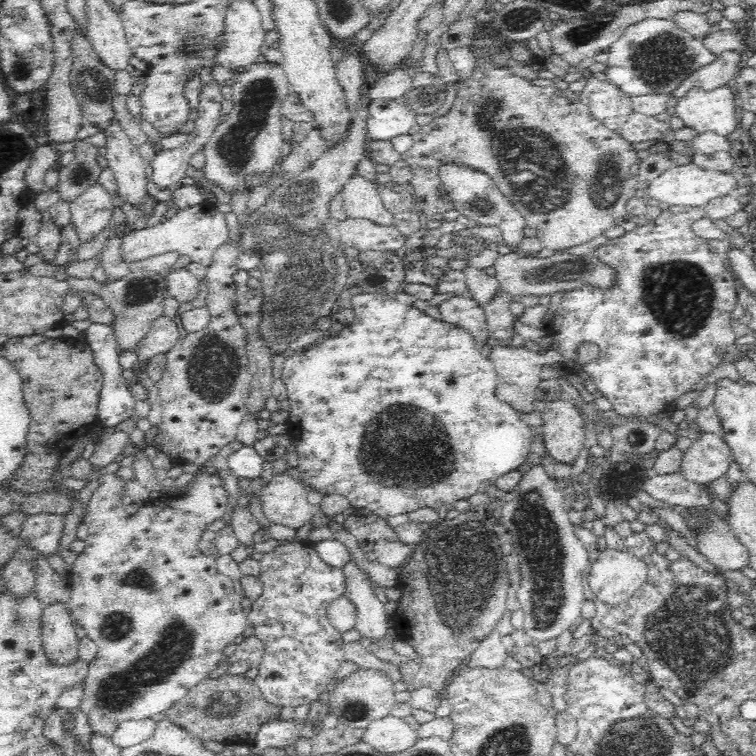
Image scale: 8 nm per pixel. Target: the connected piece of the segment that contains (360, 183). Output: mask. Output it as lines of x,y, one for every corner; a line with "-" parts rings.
354,174
340,194
348,217
370,220
384,227
394,223
395,216
384,207
374,182

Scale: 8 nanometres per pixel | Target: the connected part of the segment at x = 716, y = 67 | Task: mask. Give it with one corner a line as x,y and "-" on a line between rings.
738,51
724,52
718,55
714,62
691,72
671,94
679,99
694,87
713,91
721,86
733,84
737,72
741,69
738,62
740,62

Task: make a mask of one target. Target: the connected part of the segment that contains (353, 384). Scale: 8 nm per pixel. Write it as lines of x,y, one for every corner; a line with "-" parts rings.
382,293
355,294
351,298
354,320
341,331
333,333
340,342
330,339
320,339
313,347
303,353
289,352
282,365
281,379
286,383
290,404
287,435
296,446
302,475
301,483
317,491
321,495
340,494
348,498
353,509
368,509
377,516
387,519
389,516
407,514
420,508
438,510
442,505
470,499
472,496
484,493
486,486
494,485
498,478
508,475
525,464
534,440
535,429
529,427
521,419
521,412
514,410
508,403
502,402
495,393
496,371
493,362
482,356
476,348
474,337
468,331
430,317
424,311
398,301
394,295

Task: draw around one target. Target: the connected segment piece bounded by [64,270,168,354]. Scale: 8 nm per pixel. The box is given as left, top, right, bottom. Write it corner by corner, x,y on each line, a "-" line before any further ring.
145,270
130,271
121,279
105,285
92,277
82,279
66,276
64,282
70,285
70,289
83,290
83,292
101,296
106,305
112,309
114,320
108,325
114,330
118,354
124,354
126,350
134,350
136,354
139,354
139,344
145,339
154,320
164,314
164,298
168,295
165,273

